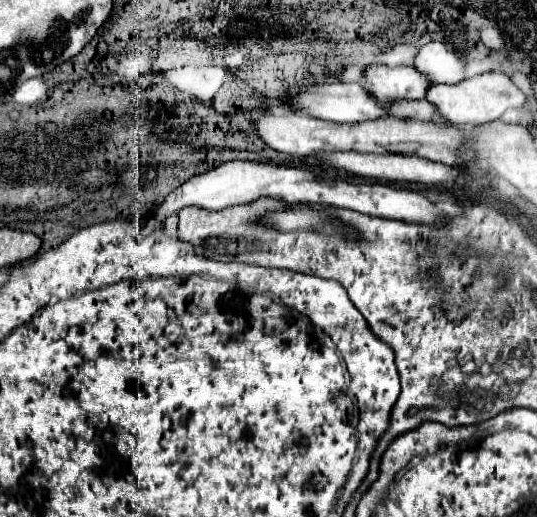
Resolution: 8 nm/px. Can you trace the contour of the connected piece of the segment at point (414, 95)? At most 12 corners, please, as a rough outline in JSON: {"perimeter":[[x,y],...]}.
{"perimeter":[[372,65],[368,91],[386,105],[424,99],[430,79],[416,67]]}

